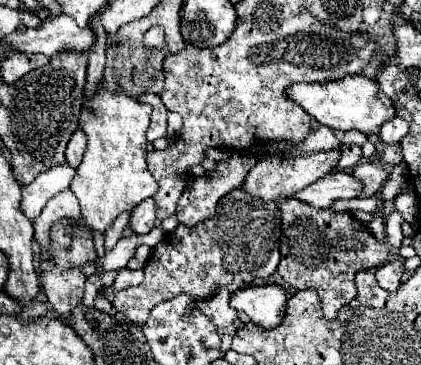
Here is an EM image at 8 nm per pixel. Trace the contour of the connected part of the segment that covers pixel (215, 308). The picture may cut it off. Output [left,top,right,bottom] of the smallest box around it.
[197,288,237,328]

